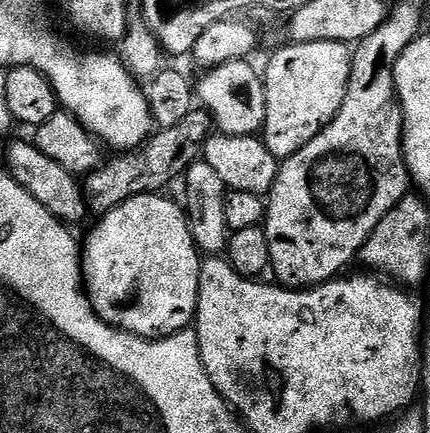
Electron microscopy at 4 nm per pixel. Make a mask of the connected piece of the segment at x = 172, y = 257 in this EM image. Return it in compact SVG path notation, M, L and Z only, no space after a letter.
M148 194L145 196L134 196L129 202L117 206L113 210L102 213L99 225L91 232L87 244L82 245L81 259L83 262L83 286L87 293L87 300L91 304L96 316L107 324L120 328L122 332L131 332L134 336L146 336L148 338L162 338L173 336L177 332L184 331L194 321L195 307L199 301L199 265L201 263L201 253L195 247L195 239L191 237L191 225L187 223L187 218L182 207L179 208L171 200L166 200L163 194Z

